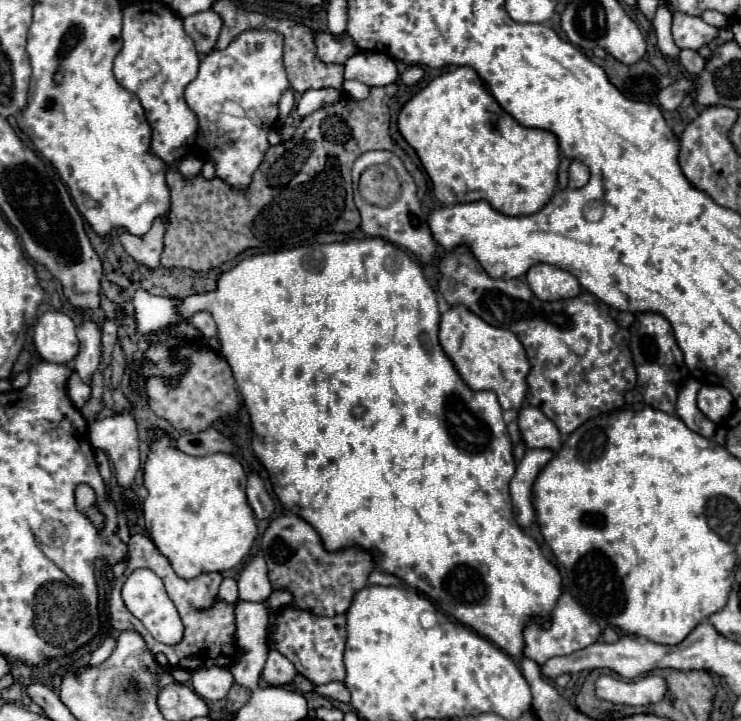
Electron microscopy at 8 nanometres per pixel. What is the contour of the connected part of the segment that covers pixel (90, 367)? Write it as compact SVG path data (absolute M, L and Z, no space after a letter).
M85 318L77 326L77 338L81 342L81 350L75 358L75 370L87 384L91 384L91 376L101 360L101 330L93 320Z

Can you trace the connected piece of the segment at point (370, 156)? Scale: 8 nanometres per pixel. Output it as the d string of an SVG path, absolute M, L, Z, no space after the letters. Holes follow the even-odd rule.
M371 150L371 152L361 154L361 156L355 160L355 164L353 164L353 188L355 188L355 206L357 206L359 212L361 212L361 230L365 230L365 234L369 234L369 236L379 236L379 238L385 238L385 240L401 246L401 248L407 248L407 250L409 250L413 256L417 256L421 262L429 262L429 260L433 258L437 244L435 244L433 234L431 234L431 230L429 230L427 214L425 214L423 206L421 206L421 200L417 198L417 186L415 186L411 174L405 170L405 166L403 166L403 162L401 162L401 158L399 158L397 154L393 154L393 152L389 152L389 150ZM381 162L385 162L387 166L391 166L391 168L397 172L399 180L401 180L401 196L397 198L397 202L389 204L387 208L377 208L377 206L365 202L365 200L359 196L359 190L357 190L357 182L359 182L359 176L363 174L363 170L365 170L367 166L371 166L371 164L381 164Z

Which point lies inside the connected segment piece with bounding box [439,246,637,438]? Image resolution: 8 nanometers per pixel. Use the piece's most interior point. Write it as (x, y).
(582, 366)

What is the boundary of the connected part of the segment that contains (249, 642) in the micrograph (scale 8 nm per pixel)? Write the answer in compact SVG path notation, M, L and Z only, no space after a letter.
M275 590L271 594L271 598L267 602L245 602L245 600L237 600L235 602L235 644L239 648L239 656L235 660L233 666L229 666L231 674L235 676L235 682L255 690L257 688L257 680L263 672L263 666L267 662L267 652L269 652L269 644L267 644L267 620L269 620L269 608L279 610L285 604L291 602L291 594L285 590Z

